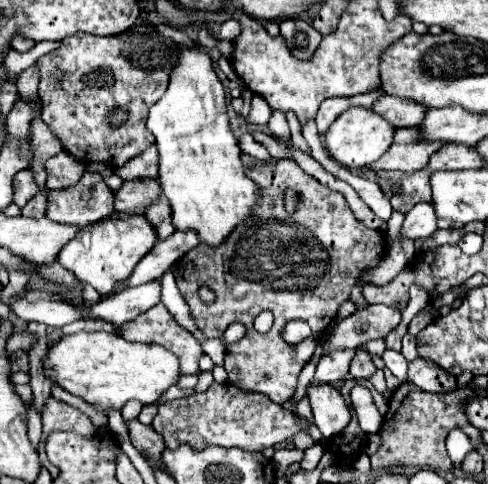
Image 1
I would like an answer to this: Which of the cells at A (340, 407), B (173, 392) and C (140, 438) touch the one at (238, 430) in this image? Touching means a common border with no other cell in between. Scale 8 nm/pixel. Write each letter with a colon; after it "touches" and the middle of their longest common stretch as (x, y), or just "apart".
A: touches (319, 429)
B: touches (177, 399)
C: touches (159, 435)

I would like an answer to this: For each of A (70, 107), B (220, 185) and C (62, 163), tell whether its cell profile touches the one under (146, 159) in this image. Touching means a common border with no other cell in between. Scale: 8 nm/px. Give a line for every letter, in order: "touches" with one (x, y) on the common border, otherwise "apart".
A: touches (132, 157)
B: touches (158, 157)
C: apart

